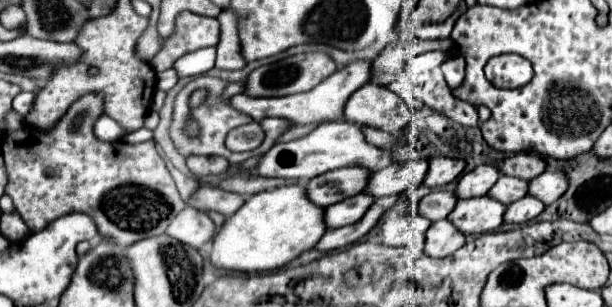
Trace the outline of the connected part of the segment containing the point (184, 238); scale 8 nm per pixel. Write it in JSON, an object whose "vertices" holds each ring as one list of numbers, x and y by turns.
{"vertices":[[186,206,186,210,182,210,172,224,168,226,166,234,170,238,178,238,178,242,200,248,202,244,206,244,212,238,212,230,214,230,214,222,208,218,208,214]]}

